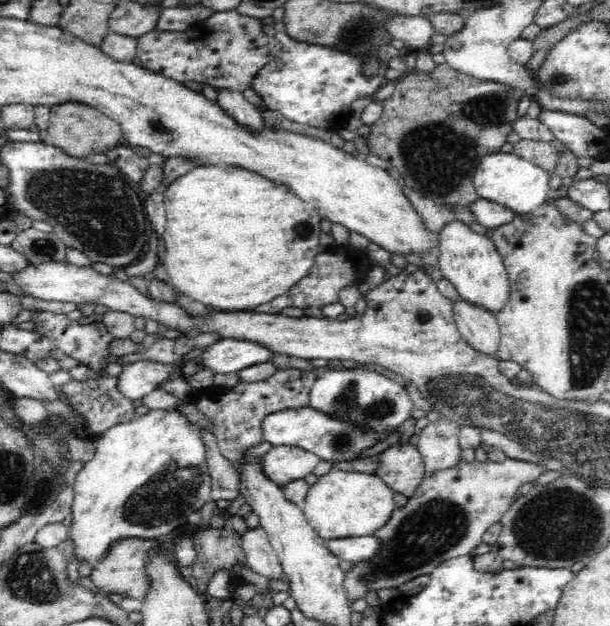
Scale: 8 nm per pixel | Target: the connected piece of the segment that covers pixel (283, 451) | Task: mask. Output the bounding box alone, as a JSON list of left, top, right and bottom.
[263,445,322,488]

